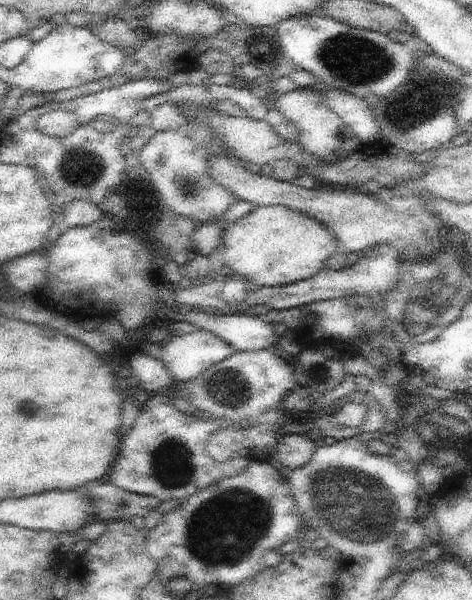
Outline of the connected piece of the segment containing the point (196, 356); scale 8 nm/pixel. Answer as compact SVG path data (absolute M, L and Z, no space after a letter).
M197 329L191 334L183 334L183 336L174 336L165 346L163 346L161 358L165 364L166 370L169 370L175 381L192 380L206 372L211 366L219 365L223 360L230 358L236 351L225 340L218 338L211 332Z

